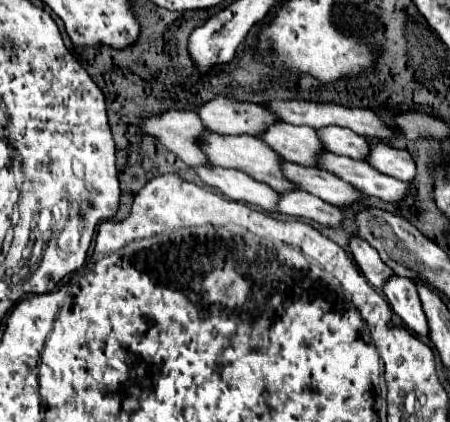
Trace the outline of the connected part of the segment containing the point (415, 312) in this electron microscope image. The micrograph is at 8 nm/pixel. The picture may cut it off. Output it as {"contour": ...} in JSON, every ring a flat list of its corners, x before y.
{"contour":[[392,276,382,288,386,300,390,302,392,310,402,318,402,322,418,336,428,336,428,320,422,310,416,284,408,278]]}

